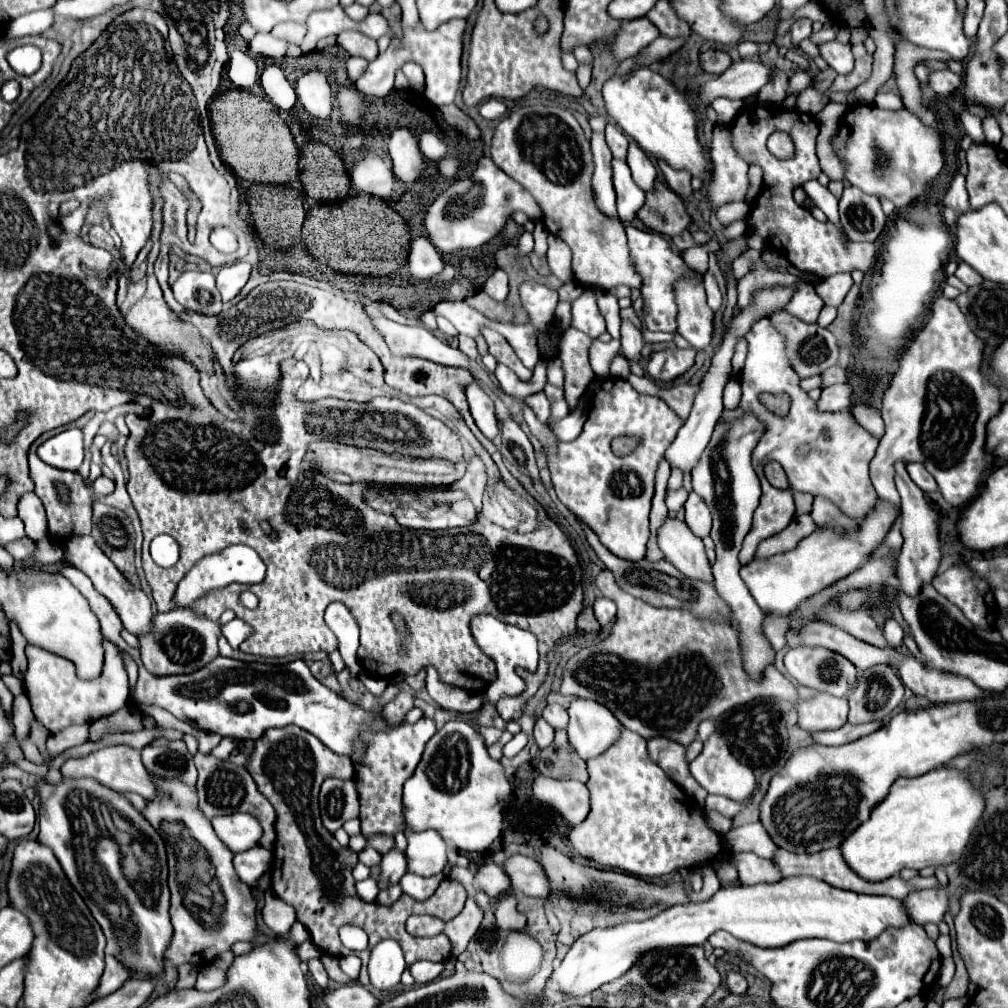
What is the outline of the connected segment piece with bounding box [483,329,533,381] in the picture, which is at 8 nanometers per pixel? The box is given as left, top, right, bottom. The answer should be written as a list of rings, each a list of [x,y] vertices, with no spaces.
[[[483,329],[483,337],[485,337],[487,345],[489,345],[489,353],[491,353],[499,363],[503,363],[503,365],[507,365],[509,369],[513,369],[523,381],[529,381],[529,379],[533,377],[533,371],[527,369],[527,367],[519,361],[519,357],[515,355],[513,347],[511,347],[497,331]]]

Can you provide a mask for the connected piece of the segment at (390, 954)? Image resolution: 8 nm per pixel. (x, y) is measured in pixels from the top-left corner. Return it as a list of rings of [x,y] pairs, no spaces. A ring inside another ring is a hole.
[[[387,939],[381,941],[375,949],[371,949],[369,977],[375,989],[379,991],[397,989],[403,971],[405,971],[405,959],[397,941]]]

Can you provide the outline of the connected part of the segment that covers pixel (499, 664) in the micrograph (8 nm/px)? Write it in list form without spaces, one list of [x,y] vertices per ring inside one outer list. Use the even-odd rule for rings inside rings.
[[[473,615],[471,617],[471,635],[475,639],[475,643],[479,645],[479,649],[495,661],[495,667],[497,667],[497,681],[493,681],[485,693],[483,693],[483,705],[495,705],[501,697],[517,697],[525,691],[525,683],[523,679],[515,673],[515,667],[520,666],[529,672],[534,672],[538,665],[534,665],[534,658],[539,657],[539,649],[537,649],[537,637],[531,633],[531,631],[523,631],[519,627],[513,627],[513,625],[507,625],[491,615]],[[527,661],[530,664],[524,663],[517,665],[517,663],[523,663]]]

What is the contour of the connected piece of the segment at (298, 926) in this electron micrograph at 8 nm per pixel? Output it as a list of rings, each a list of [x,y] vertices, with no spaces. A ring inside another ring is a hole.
[[[295,923],[295,929],[291,929],[289,933],[287,933],[287,939],[291,941],[291,943],[295,943],[295,945],[299,945],[299,943],[303,943],[305,939],[309,939],[309,933],[307,933],[307,929],[305,929],[305,925],[303,923]]]

